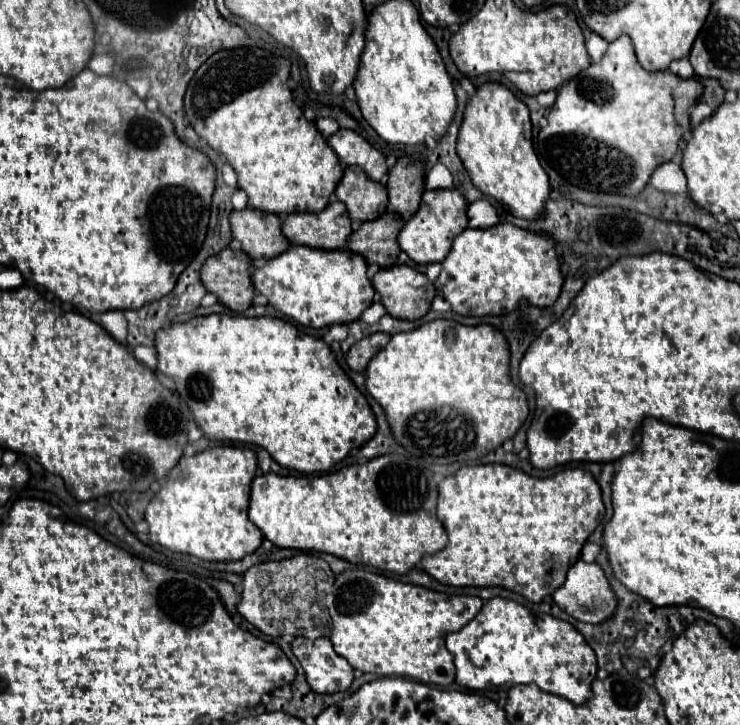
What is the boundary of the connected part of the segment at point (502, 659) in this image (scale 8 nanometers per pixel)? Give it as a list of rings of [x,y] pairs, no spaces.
[[[491,598],[489,602],[485,602],[473,622],[463,626],[459,632],[447,634],[447,648],[453,654],[457,668],[455,682],[471,690],[495,690],[505,684],[509,686],[535,682],[541,690],[563,696],[573,704],[585,704],[593,696],[591,682],[597,674],[597,660],[593,648],[583,642],[583,636],[569,622],[553,618],[549,614],[533,614],[513,600]]]

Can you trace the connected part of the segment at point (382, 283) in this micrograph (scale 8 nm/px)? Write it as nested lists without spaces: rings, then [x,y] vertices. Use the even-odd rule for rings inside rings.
[[[411,266],[381,268],[373,276],[373,286],[381,294],[381,302],[393,318],[423,318],[437,294],[427,276]]]

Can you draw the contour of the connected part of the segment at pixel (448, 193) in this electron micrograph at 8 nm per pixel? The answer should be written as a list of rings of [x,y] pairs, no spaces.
[[[457,188],[449,190],[427,190],[423,194],[419,212],[403,226],[399,234],[399,246],[403,252],[409,254],[409,258],[417,264],[431,264],[431,262],[443,262],[445,256],[451,250],[453,240],[467,228],[467,208],[469,202]]]

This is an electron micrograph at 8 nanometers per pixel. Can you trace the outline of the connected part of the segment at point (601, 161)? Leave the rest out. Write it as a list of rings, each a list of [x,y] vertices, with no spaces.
[[[627,34],[609,44],[603,60],[593,64],[587,72],[575,76],[569,84],[559,90],[559,96],[551,108],[549,124],[539,132],[537,148],[539,154],[573,186],[605,192],[605,194],[627,194],[637,196],[645,190],[653,170],[669,162],[683,134],[691,128],[689,124],[689,108],[703,94],[703,84],[697,78],[679,78],[677,74],[665,72],[647,72],[641,68],[635,56],[633,42]]]

